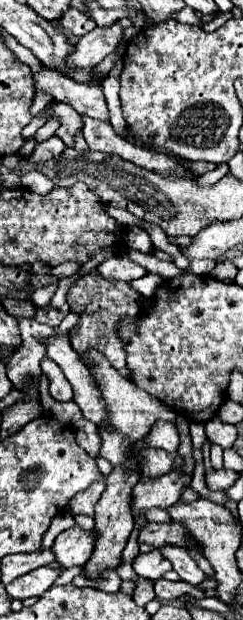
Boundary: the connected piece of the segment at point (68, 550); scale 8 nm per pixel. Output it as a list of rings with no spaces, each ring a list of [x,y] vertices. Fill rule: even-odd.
[[[77,525],[63,531],[51,547],[55,563],[59,563],[61,571],[71,567],[83,567],[91,557],[91,549],[95,545],[93,541],[95,541],[93,531],[83,531]]]

